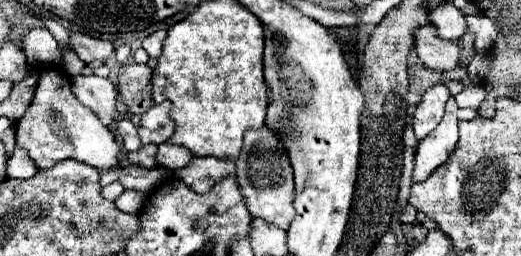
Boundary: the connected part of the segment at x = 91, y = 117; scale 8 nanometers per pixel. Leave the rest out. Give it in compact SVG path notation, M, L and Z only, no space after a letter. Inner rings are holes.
M60 69L40 71L36 95L16 127L16 145L28 151L38 169L50 169L64 159L82 161L98 171L122 167L120 147L112 131L94 115L92 109L78 103L72 93L72 83L68 75Z

